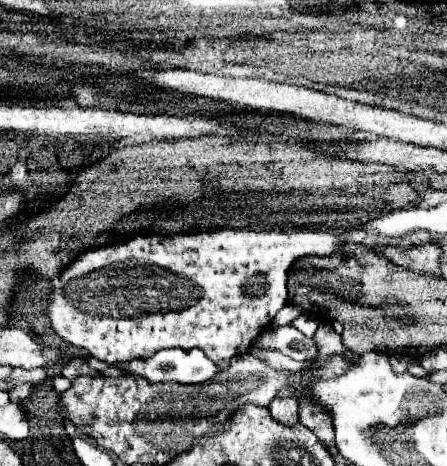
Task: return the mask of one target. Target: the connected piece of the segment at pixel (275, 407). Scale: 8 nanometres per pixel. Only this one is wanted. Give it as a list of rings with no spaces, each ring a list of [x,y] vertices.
[[[276,397],[271,401],[271,405],[269,405],[269,411],[271,411],[271,415],[277,419],[277,421],[281,421],[281,423],[285,423],[285,425],[295,425],[297,421],[299,421],[299,403],[294,398],[286,397]]]

